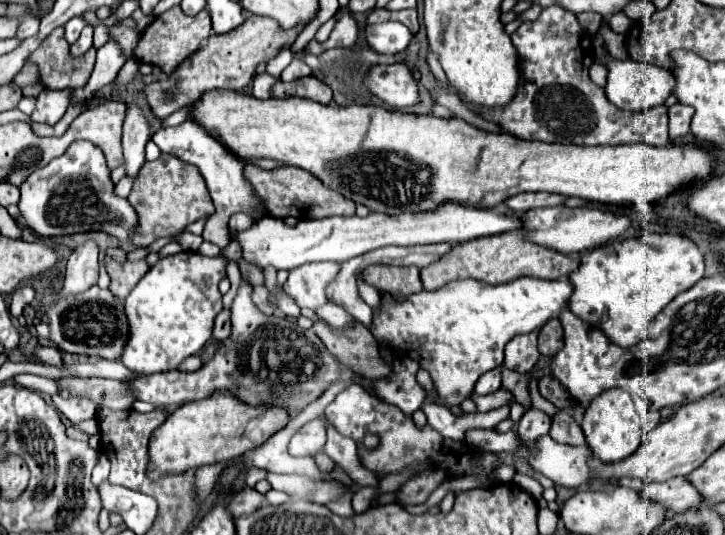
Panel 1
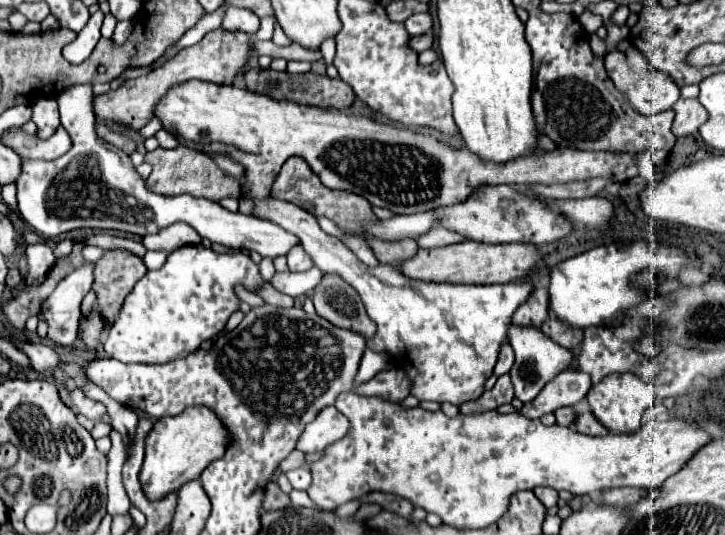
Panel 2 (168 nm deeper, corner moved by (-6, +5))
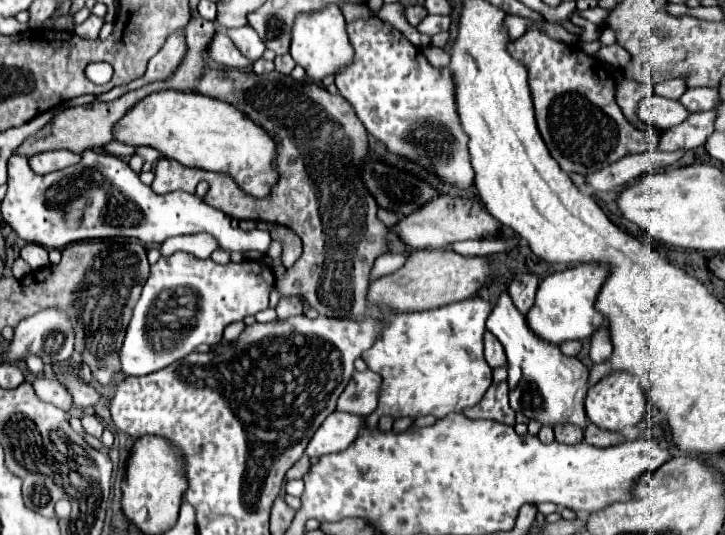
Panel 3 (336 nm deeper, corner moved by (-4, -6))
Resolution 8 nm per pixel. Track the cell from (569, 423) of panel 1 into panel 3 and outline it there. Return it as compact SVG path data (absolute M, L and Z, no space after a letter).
M590 423L584 431L584 441L594 445L594 447L612 447L624 441L624 435L620 431L602 431L600 427L594 427L594 423Z

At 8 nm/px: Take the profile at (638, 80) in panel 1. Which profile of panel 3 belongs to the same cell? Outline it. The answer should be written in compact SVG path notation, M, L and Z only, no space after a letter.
M652 93L640 101L638 115L647 125L666 131L666 129L682 123L690 113L680 101L672 101L672 99Z

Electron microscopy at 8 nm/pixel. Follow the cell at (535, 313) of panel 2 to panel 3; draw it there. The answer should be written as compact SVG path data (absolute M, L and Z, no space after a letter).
M520 273L512 279L508 285L508 293L514 299L514 305L520 313L528 313L528 309L534 305L534 295L538 289L538 277L532 273Z

